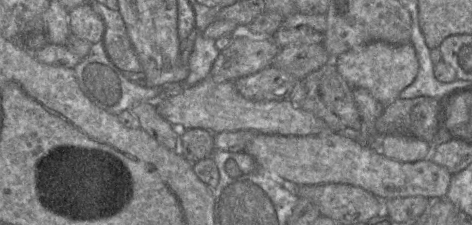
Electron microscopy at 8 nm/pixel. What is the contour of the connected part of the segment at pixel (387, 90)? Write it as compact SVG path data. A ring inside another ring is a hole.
M373 41L339 55L332 62L352 88L366 89L384 106L398 99L400 92L414 81L419 71L416 51L411 43L393 45Z

